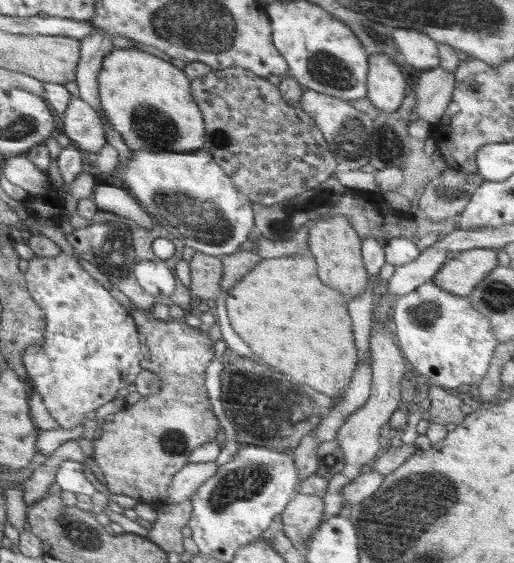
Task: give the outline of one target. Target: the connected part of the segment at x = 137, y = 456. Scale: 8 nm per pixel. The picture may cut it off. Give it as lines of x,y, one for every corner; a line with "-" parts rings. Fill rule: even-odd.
134,308
132,316
148,345
148,360
144,359
143,370
154,372
160,378
160,392
140,398
133,406
126,405
114,415
112,422
105,422
93,440
93,453
88,458
92,458
95,466
102,470
106,486
112,493
125,494
138,503
158,507
169,504
170,486
174,482
174,476
187,466
192,452
204,444
216,441
220,424
214,412
210,412
210,400
204,388
206,368
214,358
214,350
210,348
210,338
203,331
194,330
185,321
166,322
154,318
147,310
138,308

